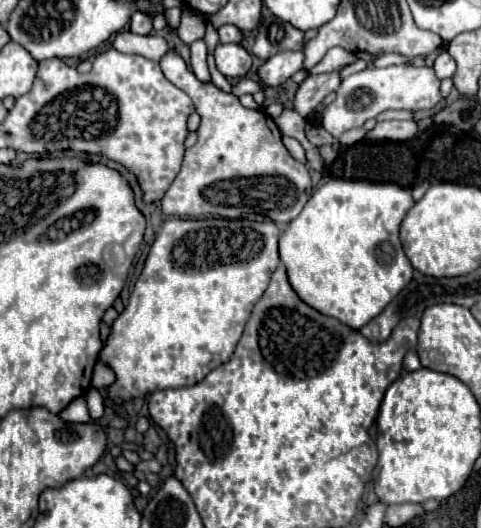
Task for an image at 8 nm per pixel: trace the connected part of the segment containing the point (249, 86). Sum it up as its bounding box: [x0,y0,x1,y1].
[234,78,262,96]

